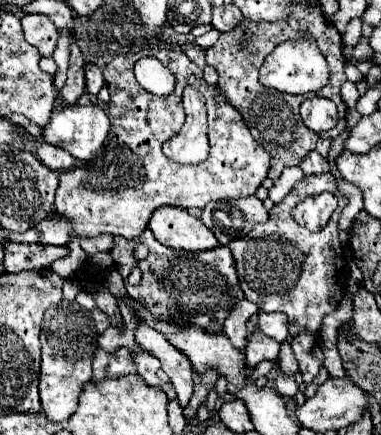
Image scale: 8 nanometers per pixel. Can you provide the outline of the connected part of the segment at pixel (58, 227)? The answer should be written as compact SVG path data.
M48 215L38 227L32 227L30 231L18 235L18 241L24 243L46 243L46 245L66 245L68 235L72 233L72 221L62 223L62 215Z

